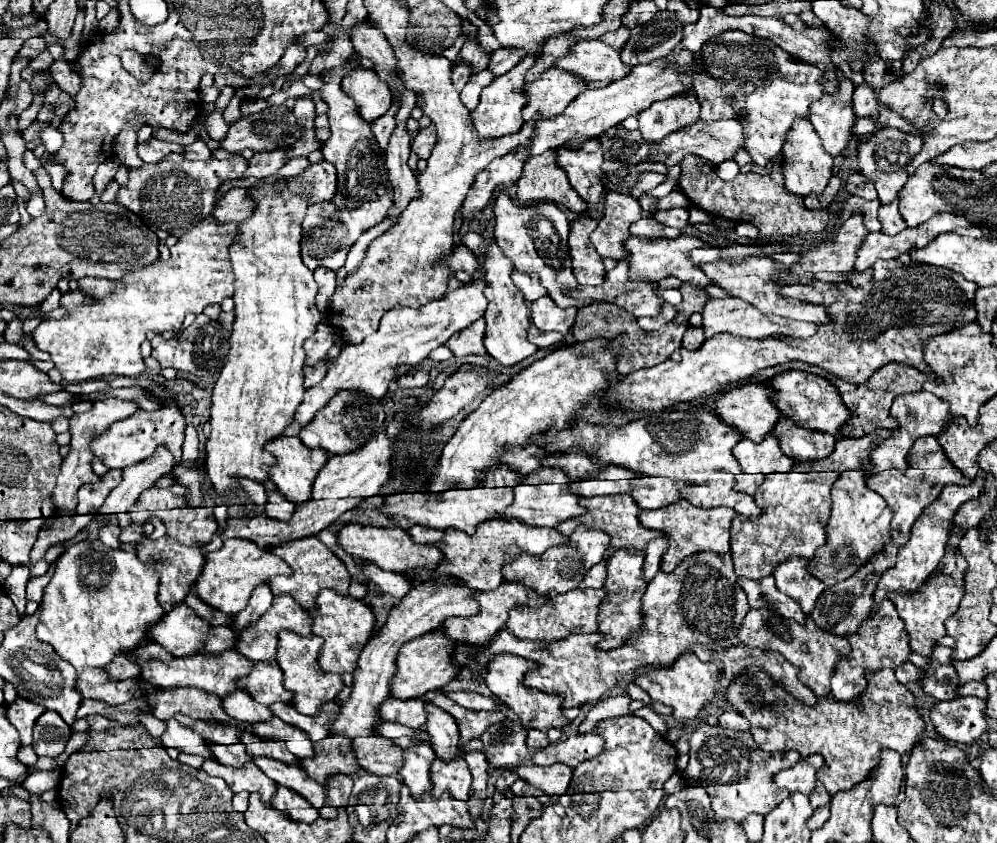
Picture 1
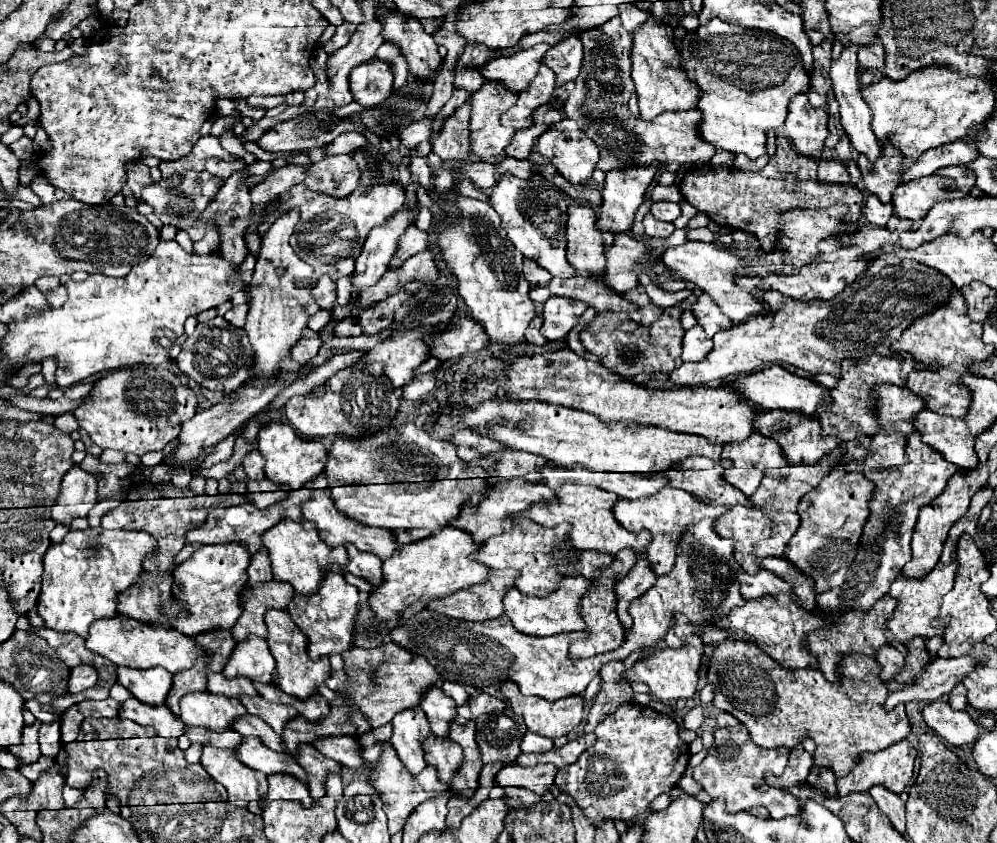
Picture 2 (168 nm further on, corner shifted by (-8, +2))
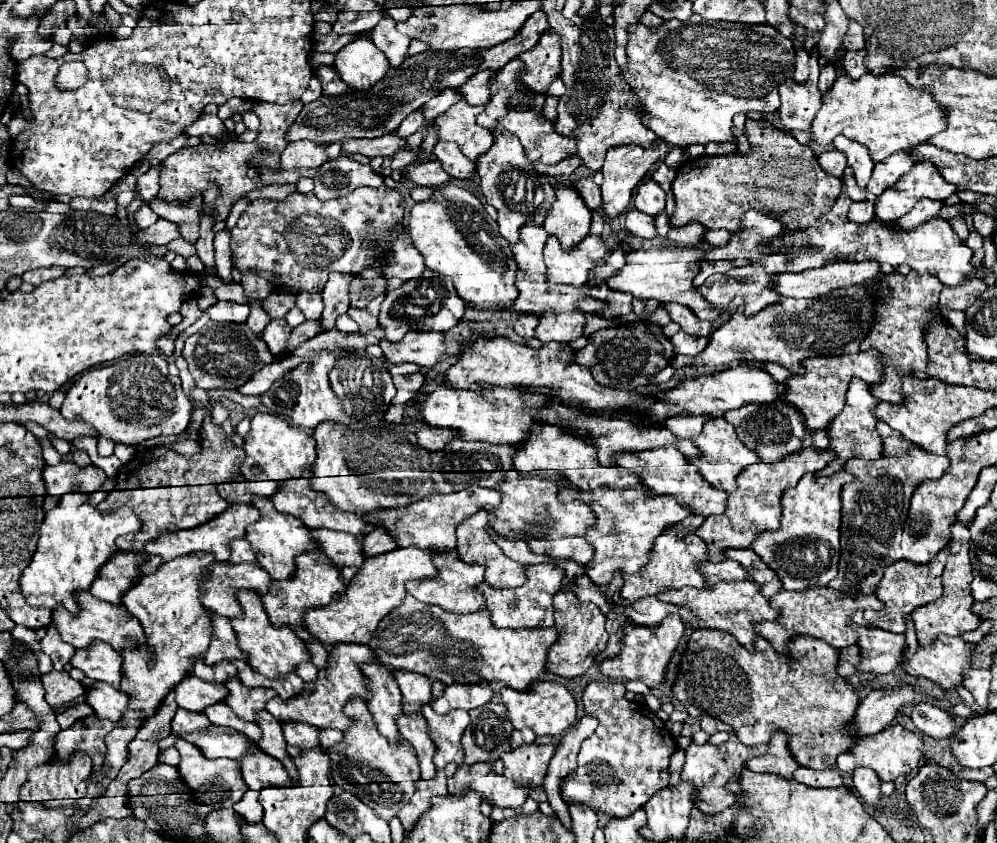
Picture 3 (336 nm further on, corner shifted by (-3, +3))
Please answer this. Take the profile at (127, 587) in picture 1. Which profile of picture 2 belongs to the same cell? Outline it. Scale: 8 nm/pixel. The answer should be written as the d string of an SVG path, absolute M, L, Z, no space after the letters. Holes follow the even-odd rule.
M88 527L84 531L68 531L60 543L52 543L44 553L42 589L38 595L38 615L46 627L56 631L72 631L86 637L88 627L98 617L114 617L116 597L128 589L138 571L142 573L142 559L148 551L156 549L156 541L146 531L116 529L104 531L100 527Z

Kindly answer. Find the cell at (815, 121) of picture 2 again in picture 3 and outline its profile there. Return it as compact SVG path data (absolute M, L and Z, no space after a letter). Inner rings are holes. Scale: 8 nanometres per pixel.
M817 48L811 52L809 60L809 80L805 84L797 84L795 80L785 80L779 86L781 106L779 116L783 126L791 130L811 130L813 116L817 108L821 108L821 92L817 88L819 82L819 64L817 64Z

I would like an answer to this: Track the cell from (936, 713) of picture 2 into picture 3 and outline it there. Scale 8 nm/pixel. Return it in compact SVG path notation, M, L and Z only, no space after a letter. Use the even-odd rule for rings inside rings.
M929 702L915 704L911 710L911 720L923 734L937 738L937 740L953 736L953 732L957 732L959 728L955 718L947 710L937 708Z

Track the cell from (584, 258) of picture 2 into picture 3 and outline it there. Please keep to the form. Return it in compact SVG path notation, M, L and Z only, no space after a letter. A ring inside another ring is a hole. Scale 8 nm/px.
M561 184L555 192L557 200L553 202L543 226L551 236L557 236L561 248L569 250L589 234L591 210L569 184Z

